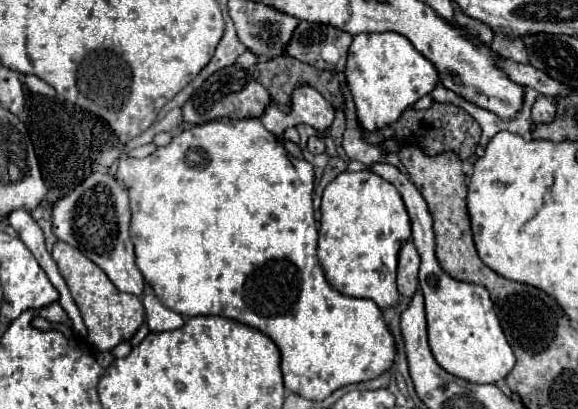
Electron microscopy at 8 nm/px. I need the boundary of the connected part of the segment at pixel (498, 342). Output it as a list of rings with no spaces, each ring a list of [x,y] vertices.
[[[373,165],[373,171],[393,183],[401,193],[405,207],[411,217],[413,243],[421,255],[419,269],[419,287],[425,297],[425,314],[427,321],[428,342],[435,361],[451,375],[461,377],[469,383],[497,383],[505,379],[515,367],[515,355],[503,335],[501,323],[493,311],[493,301],[485,287],[475,283],[463,283],[451,279],[439,265],[435,257],[435,237],[433,237],[433,219],[427,209],[425,199],[417,187],[409,181],[405,173],[391,165]]]

